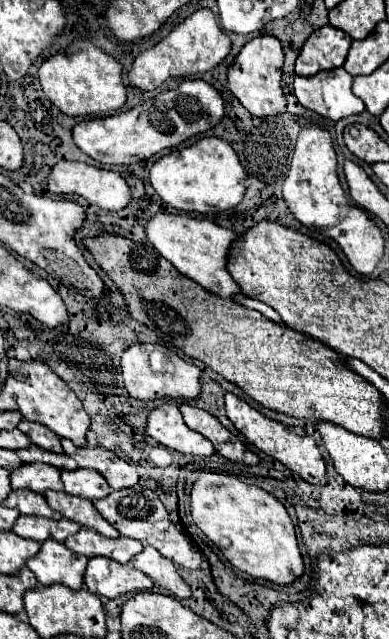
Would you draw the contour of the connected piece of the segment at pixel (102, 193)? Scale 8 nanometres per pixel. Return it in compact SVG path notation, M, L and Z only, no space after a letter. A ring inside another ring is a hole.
M58 162L50 176L48 176L48 192L56 194L56 196L82 196L86 198L90 204L102 208L102 210L108 210L108 212L118 212L118 210L124 210L130 200L132 200L132 194L130 194L130 188L126 184L126 180L118 174L118 172L112 172L112 170L102 170L102 168L96 168L96 166L88 166L88 164L82 164L82 162Z

